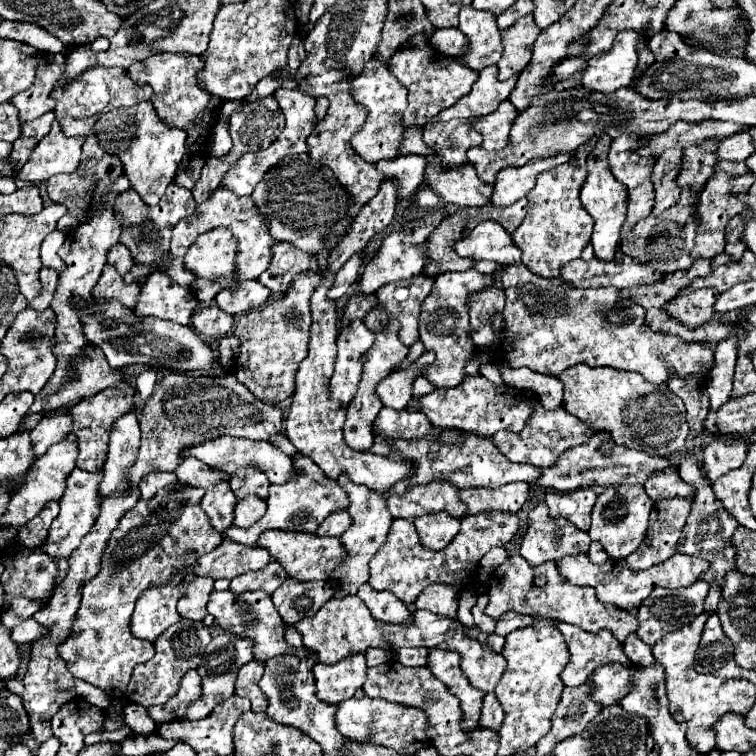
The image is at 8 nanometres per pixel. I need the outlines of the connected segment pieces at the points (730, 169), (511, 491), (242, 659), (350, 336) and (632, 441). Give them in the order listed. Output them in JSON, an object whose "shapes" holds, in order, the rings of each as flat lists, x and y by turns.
{"shapes":[[[716,161,716,165,714,165,714,173,718,173,718,171,722,171,722,173,728,173,728,175,732,175,732,177,738,177,738,175,748,175,750,173,750,169,746,167,746,163,744,161]],[[508,483,500,489,464,489,460,491,460,499,466,505,464,515,476,515,480,511,502,511,502,513,518,513,528,497,530,485,520,483]],[[220,633,216,635,210,645,208,645,210,651,204,653,204,661,198,665,198,675,202,677,202,695,188,703,186,707,186,715,184,719,186,721,198,721,198,719,204,719,216,705,220,705,224,699,232,697,234,695,234,681,236,681,236,669,248,661,252,661,252,641,248,639,242,639,242,637,236,637,232,633]],[[360,319,338,329,338,355,334,363,334,375,330,379,330,399,348,405,358,389,358,381,364,369,364,355,372,347,376,335,366,329]],[[586,363,566,369,558,379,564,383,562,407,594,431,610,431,618,445,658,457,672,457,684,451,688,437,686,409,680,397,664,383,652,385,640,373,614,367,588,367]]]}

